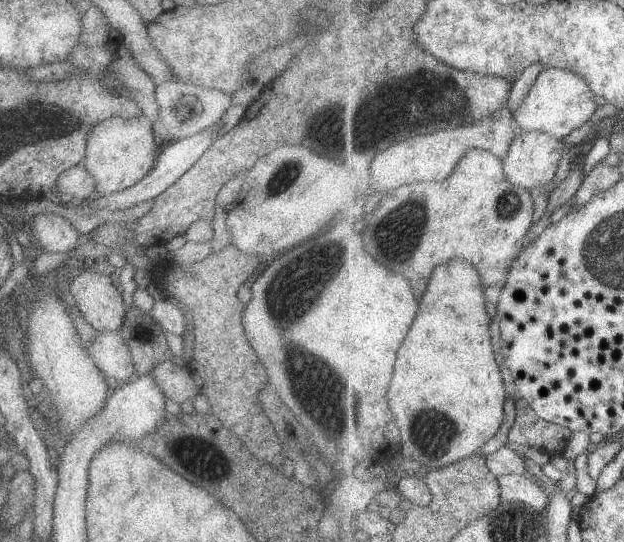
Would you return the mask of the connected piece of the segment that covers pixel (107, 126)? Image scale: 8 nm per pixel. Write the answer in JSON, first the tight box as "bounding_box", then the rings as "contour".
{"bounding_box":[82,115,156,195],"contour":[[[145,115],[135,118],[109,117],[88,131],[82,167],[93,177],[101,195],[119,192],[140,181],[156,163],[156,142],[151,122]]]}

